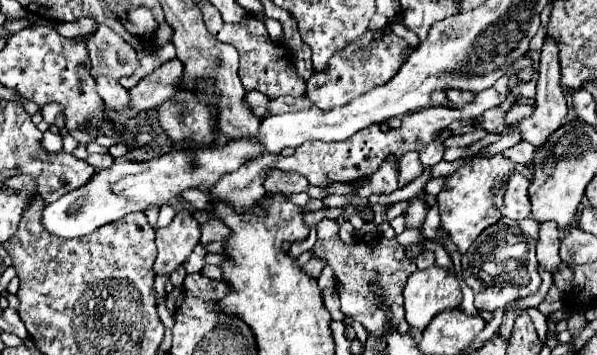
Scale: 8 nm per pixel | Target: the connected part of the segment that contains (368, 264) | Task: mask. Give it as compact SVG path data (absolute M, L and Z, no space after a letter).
M322 219L316 229L318 239L312 251L320 259L328 261L328 265L336 273L336 289L342 301L342 313L350 315L354 321L360 321L374 337L384 337L390 329L398 329L398 333L408 333L410 325L404 319L402 291L406 279L416 269L434 265L434 253L424 251L418 257L406 257L406 249L396 239L386 239L380 235L366 243L356 241L354 245L346 245L338 237L338 223L330 219Z

